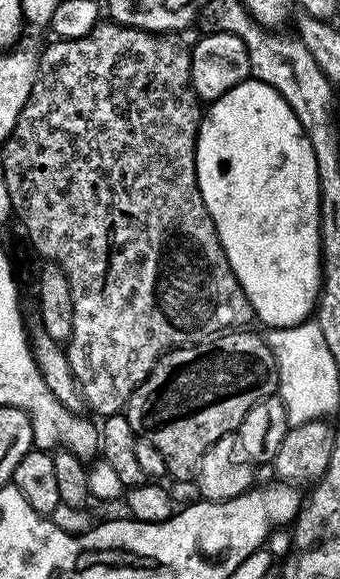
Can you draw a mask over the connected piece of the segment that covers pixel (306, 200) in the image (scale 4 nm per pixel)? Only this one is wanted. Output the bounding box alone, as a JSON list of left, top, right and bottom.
[196,78,324,328]

